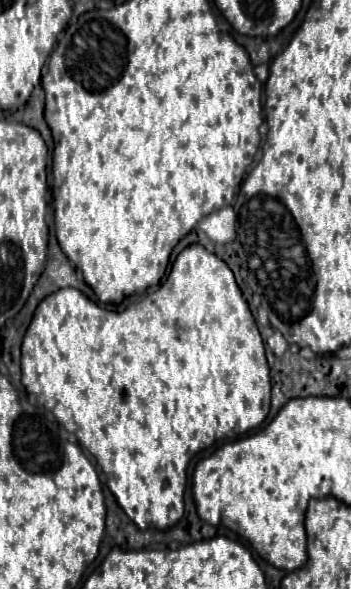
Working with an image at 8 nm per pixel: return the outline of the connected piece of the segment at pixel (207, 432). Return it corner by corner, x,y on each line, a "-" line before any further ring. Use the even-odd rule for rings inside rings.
191,243
185,247
177,259
173,261
171,273
165,279
165,283
143,297
139,303
127,305
123,311
109,311
99,307
95,301
87,299
79,289
63,287
51,295
47,295
35,309
33,319
27,327
27,333
23,337
21,345
21,381
25,389
33,395
37,395
37,401
43,403
45,409
49,409
63,427
77,437
77,441
97,459
97,465
101,465
101,471
107,477
107,485
111,493
115,495
117,503
123,507
123,511
129,515
131,521
135,521
141,529
147,527
159,527
167,529
173,523
177,523
183,517
183,491
187,483
187,465
191,457
195,457
201,449
211,447
219,437
237,439
243,433
249,433
251,429
259,427
267,413
269,413
269,393
271,393
271,377
269,377
269,365
265,359
265,347
261,333
255,325
255,319
249,311
247,301
243,299
241,289
235,283
233,271
227,267
225,261
221,261
217,255
209,253
201,243

